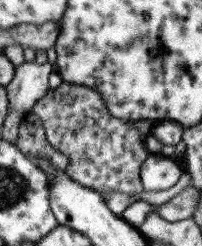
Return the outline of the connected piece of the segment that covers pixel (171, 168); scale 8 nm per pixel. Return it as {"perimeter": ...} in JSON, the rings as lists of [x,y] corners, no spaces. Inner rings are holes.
{"perimeter":[[[159,152],[148,154],[139,170],[143,191],[159,192],[171,188],[181,176],[179,166]]]}

